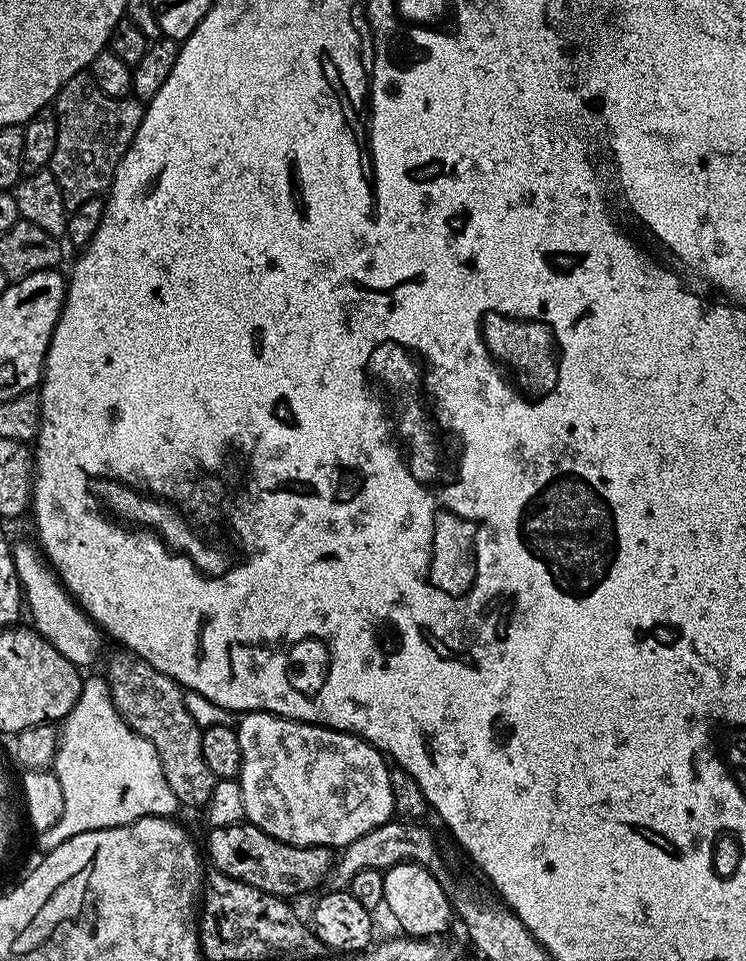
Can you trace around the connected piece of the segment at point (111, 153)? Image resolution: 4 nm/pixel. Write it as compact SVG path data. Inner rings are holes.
M87 71L79 72L70 77L61 86L54 101L56 125L58 126L58 142L54 146L54 154L50 161L50 170L58 182L64 195L64 206L73 210L82 206L88 199L94 199L107 193L112 187L112 178L120 160L132 144L134 134L144 117L145 105L135 98L117 98L107 96Z

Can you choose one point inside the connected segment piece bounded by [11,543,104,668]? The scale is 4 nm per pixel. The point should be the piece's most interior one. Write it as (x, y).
(56, 616)

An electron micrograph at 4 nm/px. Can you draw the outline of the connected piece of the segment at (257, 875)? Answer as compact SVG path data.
M247 822L236 823L232 825L222 825L220 827L213 827L211 829L212 833L208 836L208 856L206 852L206 860L212 863L211 867L215 869L217 872L221 872L222 874L226 874L230 878L234 878L238 882L246 882L250 886L254 886L259 890L259 892L265 893L270 896L283 896L285 898L293 898L292 896L300 896L303 892L312 892L315 893L317 889L316 887L319 884L323 885L325 881L327 881L334 863L334 852L333 849L330 848L317 848L315 844L311 844L310 846L302 846L301 844L287 844L286 842L282 842L278 838L274 838L270 834L266 834L262 829L259 829L258 826L254 826L253 824L249 824Z

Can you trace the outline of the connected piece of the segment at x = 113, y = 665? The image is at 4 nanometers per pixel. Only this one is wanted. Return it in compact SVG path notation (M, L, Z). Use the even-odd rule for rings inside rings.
M120 650L117 653L104 670L104 677L120 717L136 733L151 741L159 756L163 776L177 803L183 807L207 805L217 779L202 755L203 728L188 712L183 688L176 680L170 679L161 671L154 670L149 663L131 652Z

